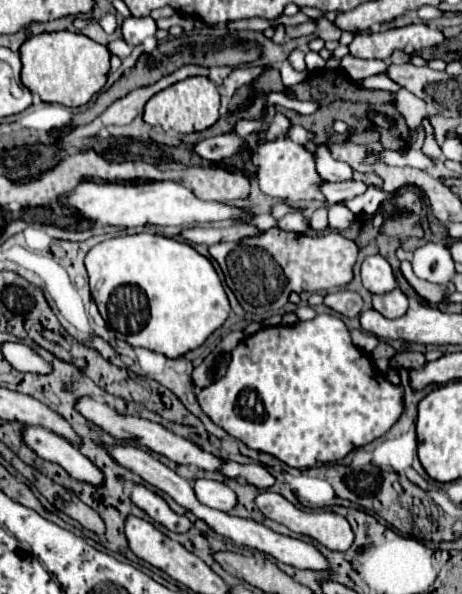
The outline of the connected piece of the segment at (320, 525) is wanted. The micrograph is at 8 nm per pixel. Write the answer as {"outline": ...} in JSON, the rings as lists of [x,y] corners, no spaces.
{"outline":[[[260,492],[258,498],[256,498],[256,506],[260,508],[260,512],[280,524],[284,524],[286,528],[290,528],[292,532],[298,532],[298,534],[306,534],[310,538],[314,538],[316,542],[324,544],[328,550],[338,550],[338,552],[346,552],[352,542],[354,542],[354,532],[348,524],[348,520],[344,516],[338,516],[334,512],[304,512],[300,508],[296,508],[292,502],[288,502],[282,494],[276,494],[276,492]]]}

